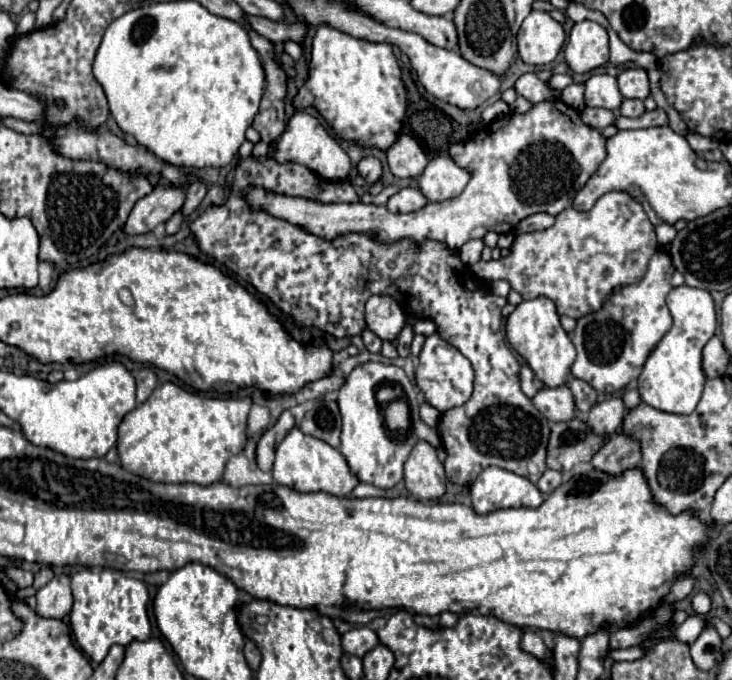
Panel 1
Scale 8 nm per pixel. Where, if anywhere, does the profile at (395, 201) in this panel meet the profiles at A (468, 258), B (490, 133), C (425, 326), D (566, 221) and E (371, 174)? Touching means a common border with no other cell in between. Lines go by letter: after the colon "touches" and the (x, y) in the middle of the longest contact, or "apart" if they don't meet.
A: apart
B: touches (405, 212)
C: apart
D: apart
E: apart

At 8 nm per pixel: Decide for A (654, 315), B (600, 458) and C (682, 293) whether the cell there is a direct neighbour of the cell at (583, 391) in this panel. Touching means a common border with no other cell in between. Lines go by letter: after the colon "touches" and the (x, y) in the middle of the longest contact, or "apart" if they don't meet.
A: touches (588, 384)
B: apart
C: apart

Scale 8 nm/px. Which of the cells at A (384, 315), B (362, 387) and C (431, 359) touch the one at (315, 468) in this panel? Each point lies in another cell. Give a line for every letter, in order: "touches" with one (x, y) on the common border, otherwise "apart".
A: apart
B: touches (348, 465)
C: apart

